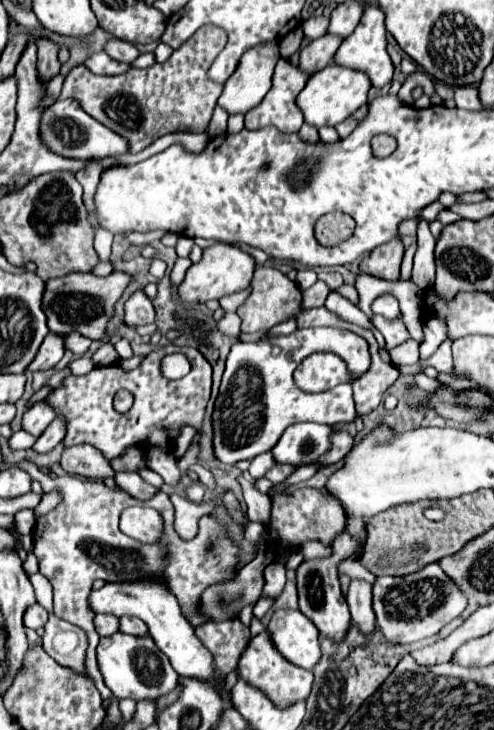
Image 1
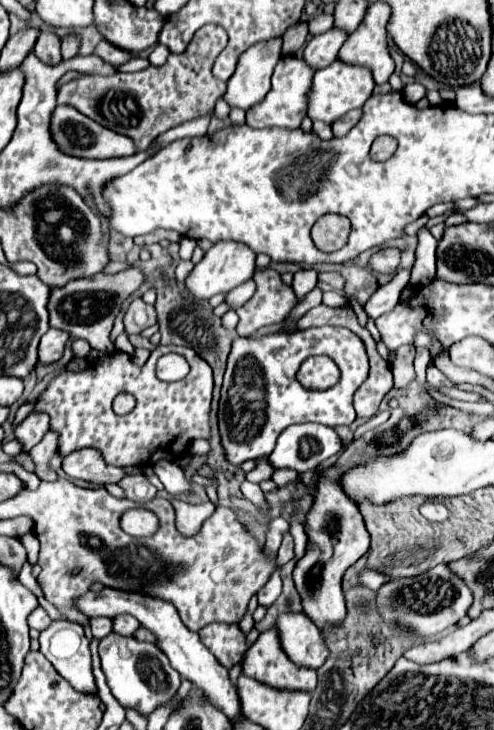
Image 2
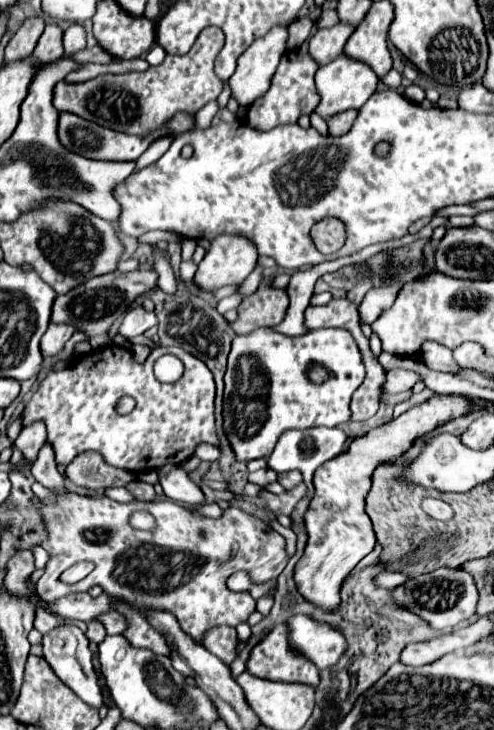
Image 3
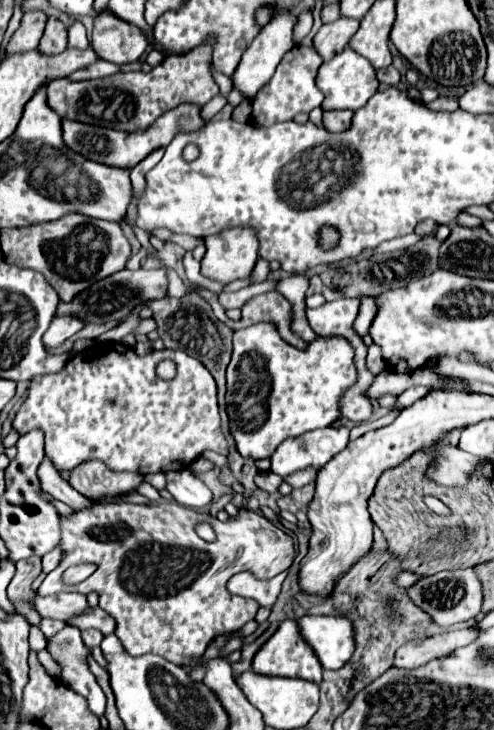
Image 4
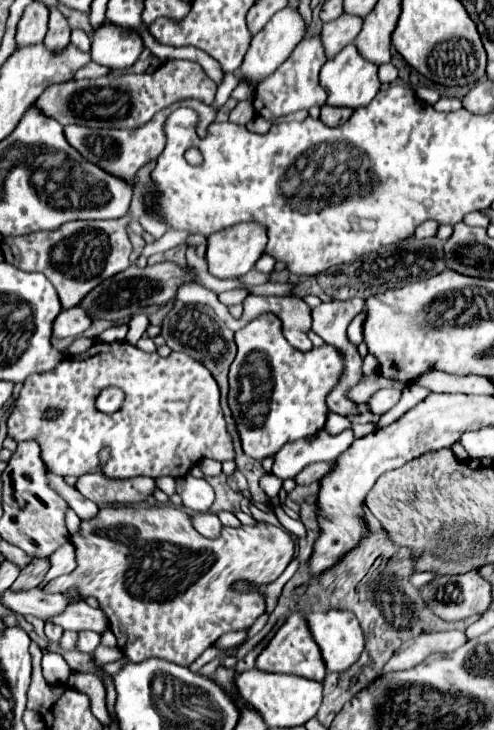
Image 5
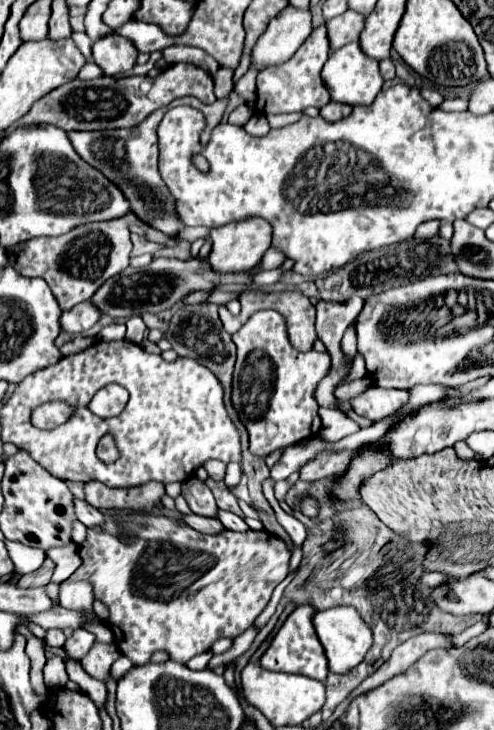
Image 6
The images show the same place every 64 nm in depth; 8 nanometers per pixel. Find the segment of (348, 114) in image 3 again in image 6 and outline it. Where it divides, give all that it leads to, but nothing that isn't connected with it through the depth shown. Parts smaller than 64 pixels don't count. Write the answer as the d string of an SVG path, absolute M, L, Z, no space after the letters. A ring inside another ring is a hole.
M328 102L326 106L320 108L320 116L328 122L336 122L336 120L342 120L346 118L348 114L352 112L352 106L348 104L338 104L338 102Z

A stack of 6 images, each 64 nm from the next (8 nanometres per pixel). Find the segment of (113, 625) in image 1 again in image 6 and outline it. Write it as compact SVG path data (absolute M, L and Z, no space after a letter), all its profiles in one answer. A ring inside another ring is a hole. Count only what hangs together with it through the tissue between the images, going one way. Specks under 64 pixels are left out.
M78 628L78 630L74 630L74 634L70 636L70 638L66 638L66 642L64 642L64 652L68 654L68 658L72 658L72 660L82 660L84 656L86 656L86 652L90 650L90 646L94 644L94 636L90 634L90 632L86 632L86 630L82 630L82 628Z

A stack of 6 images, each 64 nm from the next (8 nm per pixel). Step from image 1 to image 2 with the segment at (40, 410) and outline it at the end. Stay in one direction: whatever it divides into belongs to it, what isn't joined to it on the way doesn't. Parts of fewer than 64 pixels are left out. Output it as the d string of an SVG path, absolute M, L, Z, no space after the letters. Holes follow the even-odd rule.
M32 412L18 428L16 428L16 440L22 444L22 450L28 454L48 432L48 416L40 412Z

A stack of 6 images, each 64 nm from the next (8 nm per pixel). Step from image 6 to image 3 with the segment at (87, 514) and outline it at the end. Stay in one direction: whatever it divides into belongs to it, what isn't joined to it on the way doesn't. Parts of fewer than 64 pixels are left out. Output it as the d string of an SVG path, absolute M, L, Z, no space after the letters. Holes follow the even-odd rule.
M44 444L44 448L40 450L40 456L36 460L36 464L32 466L32 476L36 476L36 480L54 492L68 492L62 474L56 470L56 460L52 456L52 448L48 448L48 444Z

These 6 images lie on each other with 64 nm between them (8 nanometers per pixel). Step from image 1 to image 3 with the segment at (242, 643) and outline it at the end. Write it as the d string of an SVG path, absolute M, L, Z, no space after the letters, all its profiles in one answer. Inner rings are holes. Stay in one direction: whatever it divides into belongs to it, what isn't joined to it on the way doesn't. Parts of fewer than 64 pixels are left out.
M216 628L204 636L204 648L216 654L224 664L232 664L236 658L236 630L234 628Z

